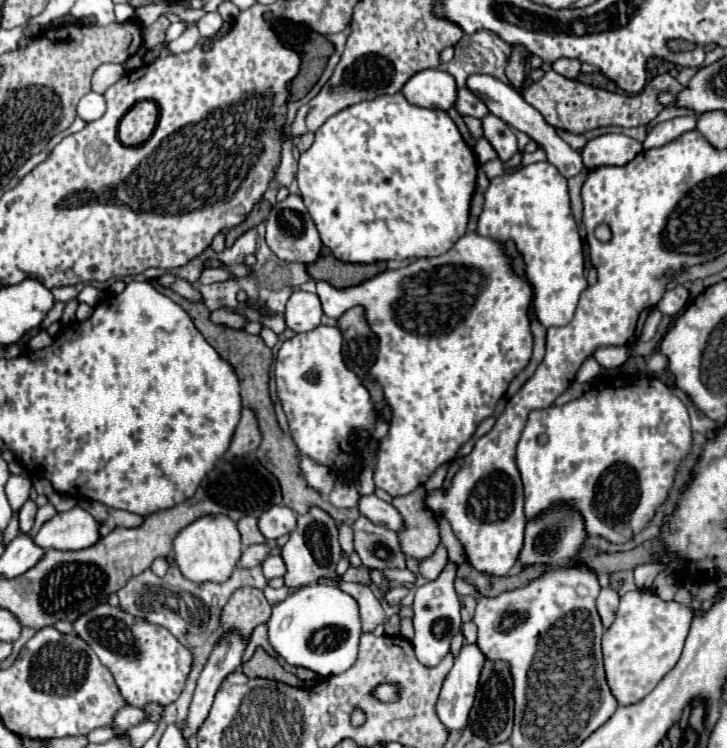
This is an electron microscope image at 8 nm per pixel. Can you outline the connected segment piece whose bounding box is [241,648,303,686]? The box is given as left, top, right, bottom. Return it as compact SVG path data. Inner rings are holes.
M257 648L253 658L241 664L241 670L249 678L279 680L279 682L285 682L289 686L301 686L303 684L295 674L289 674L287 670L283 670L283 666L273 656L269 656L263 648Z

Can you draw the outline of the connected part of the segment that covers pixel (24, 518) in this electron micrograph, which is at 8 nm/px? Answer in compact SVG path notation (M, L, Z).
M27 500L23 504L23 508L19 510L19 522L21 522L21 532L31 532L33 528L33 522L35 522L35 512L37 512L37 506L33 500Z

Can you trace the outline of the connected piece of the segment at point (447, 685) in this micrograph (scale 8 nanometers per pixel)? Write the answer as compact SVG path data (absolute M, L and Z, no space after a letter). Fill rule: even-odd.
M463 644L459 656L455 658L453 670L447 674L439 700L437 716L449 732L461 730L467 724L469 710L475 700L479 672L483 668L483 652L479 646Z

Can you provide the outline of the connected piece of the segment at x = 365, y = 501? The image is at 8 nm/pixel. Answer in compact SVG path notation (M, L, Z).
M375 494L363 496L359 500L359 510L373 524L381 524L381 526L385 526L389 530L395 530L395 532L405 530L405 522L403 522L403 516L399 514L399 510L393 504L387 504L387 502L379 500Z

